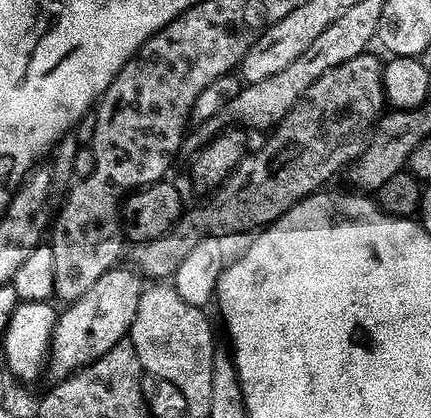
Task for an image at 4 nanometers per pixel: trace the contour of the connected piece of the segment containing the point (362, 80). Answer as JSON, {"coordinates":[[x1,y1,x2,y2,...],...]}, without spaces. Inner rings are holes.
{"coordinates":[[371,54,353,57,317,77,307,94,277,125,275,139,252,155,244,154,231,176,210,192,204,203,188,206,171,230,156,239,140,242,135,247,138,274,151,281,170,280,177,265,185,259,185,253,197,241,205,241,205,237,228,237,242,227,262,228,294,203,318,192,326,179,338,173,339,167,353,163,364,149,369,124,385,107,383,63]]}

